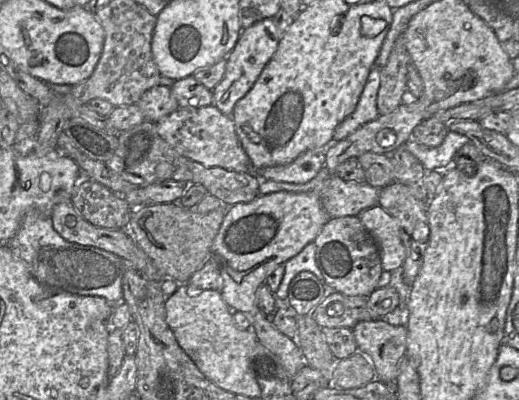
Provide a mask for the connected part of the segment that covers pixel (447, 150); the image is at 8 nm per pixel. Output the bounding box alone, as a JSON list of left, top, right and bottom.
[403,131,471,173]

